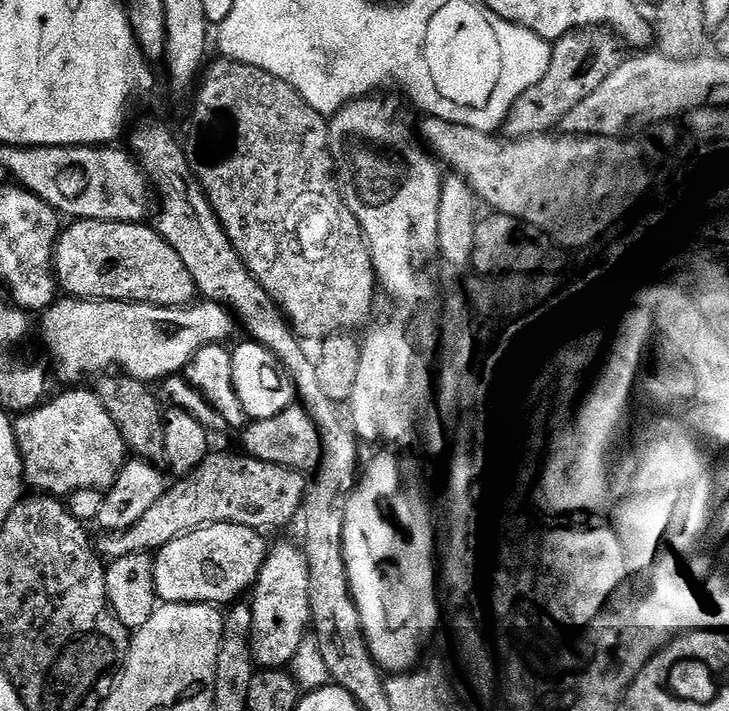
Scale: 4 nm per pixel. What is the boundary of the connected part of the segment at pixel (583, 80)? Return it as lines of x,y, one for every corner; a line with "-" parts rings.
603,26
574,28
557,37
548,53
548,69
533,84
529,84
526,88
521,88
511,101
510,107
506,112
507,126
509,124
514,130
513,133
517,135
531,135
533,132
551,129
548,127
555,120
557,123
568,112
570,106
588,91
590,82
603,76
616,63
621,55
620,48
622,49
622,44
616,33
612,29

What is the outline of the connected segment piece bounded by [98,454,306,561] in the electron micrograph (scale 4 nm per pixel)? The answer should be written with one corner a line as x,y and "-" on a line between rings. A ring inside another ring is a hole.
209,454
205,456
204,461
195,470
189,472
187,476
179,477
173,488
172,485
165,487
164,492
150,506
150,510
146,510
146,514
142,514
142,518
138,518
134,526
130,526
124,532
110,532
101,535
99,555
113,561
135,552
152,554
174,538
185,536
196,528
204,527
205,524
241,524
257,530
280,528
283,524
284,527
291,525
294,514
304,497
305,477
301,473
292,471
291,468
267,464
247,454
239,455
215,456
215,454

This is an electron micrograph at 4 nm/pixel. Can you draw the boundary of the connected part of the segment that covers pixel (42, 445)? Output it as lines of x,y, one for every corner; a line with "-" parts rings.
72,386
61,396
45,399
39,406
21,412
15,417
16,449
20,452
22,480
29,489
53,498
66,498
78,490
95,488
104,490
116,479
116,473
126,456
124,439
118,426
106,414
95,391
88,392
84,386

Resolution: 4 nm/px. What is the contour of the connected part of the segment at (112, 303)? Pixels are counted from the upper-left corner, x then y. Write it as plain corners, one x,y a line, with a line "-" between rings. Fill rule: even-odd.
65,295
63,298
57,299
48,308
45,308
40,320
40,336
44,339
44,348
48,351
48,356
52,359
52,364
56,367
56,376
60,380
72,380
68,382
80,382
87,372
91,374
104,374
109,370
122,370
123,375
132,376
135,380
143,380
145,382
153,382
152,380
161,381
163,378
171,374
179,373
185,365
188,364
188,359
199,349
203,344
219,344
227,341
227,336
232,332
232,324
234,328
234,317
223,304
218,304
214,300
201,299
199,302
191,302
188,304
139,304
137,300
90,300
87,298
77,298
74,296

